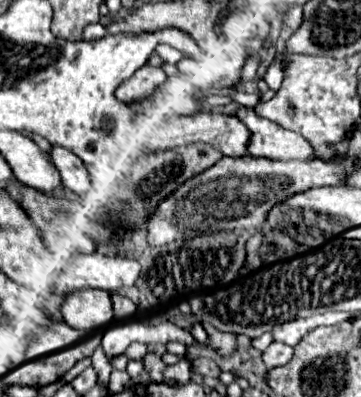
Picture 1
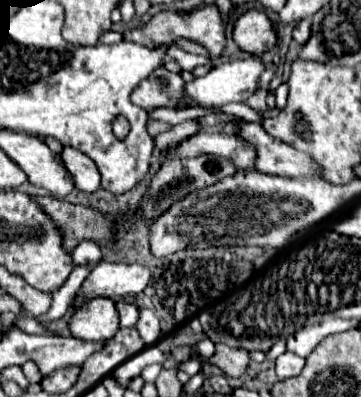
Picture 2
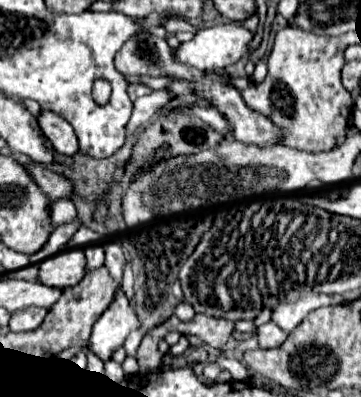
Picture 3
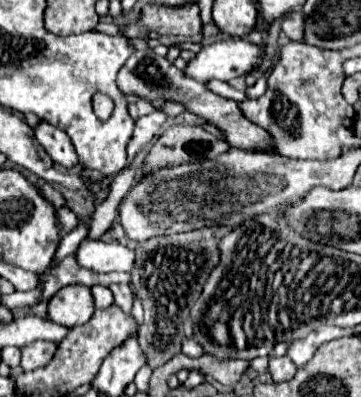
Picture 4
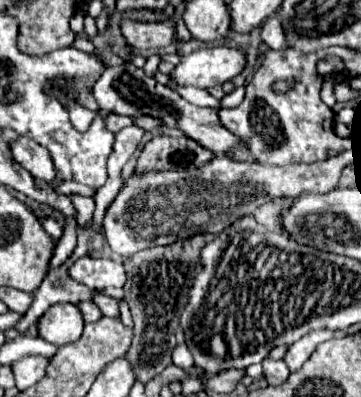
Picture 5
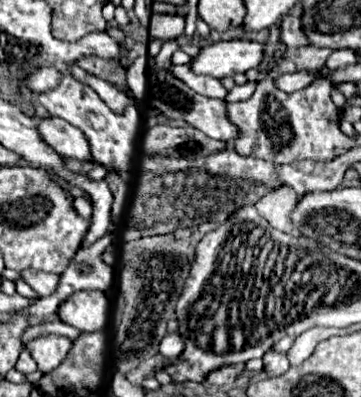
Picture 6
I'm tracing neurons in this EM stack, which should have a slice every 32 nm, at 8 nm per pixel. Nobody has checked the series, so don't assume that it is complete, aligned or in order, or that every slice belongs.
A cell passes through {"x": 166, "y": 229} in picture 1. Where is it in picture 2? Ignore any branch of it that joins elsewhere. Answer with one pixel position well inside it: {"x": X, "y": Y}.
{"x": 254, "y": 209}

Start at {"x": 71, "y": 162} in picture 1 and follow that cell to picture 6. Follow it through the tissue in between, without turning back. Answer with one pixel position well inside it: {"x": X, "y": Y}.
{"x": 69, "y": 142}

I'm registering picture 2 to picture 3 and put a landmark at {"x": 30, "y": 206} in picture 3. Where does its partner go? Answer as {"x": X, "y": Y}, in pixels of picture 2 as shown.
{"x": 52, "y": 243}

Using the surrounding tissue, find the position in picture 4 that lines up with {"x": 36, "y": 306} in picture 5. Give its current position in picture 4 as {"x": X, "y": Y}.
{"x": 46, "y": 288}

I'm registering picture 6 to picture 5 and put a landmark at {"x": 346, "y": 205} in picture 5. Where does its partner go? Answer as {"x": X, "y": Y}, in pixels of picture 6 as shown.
{"x": 349, "y": 203}

